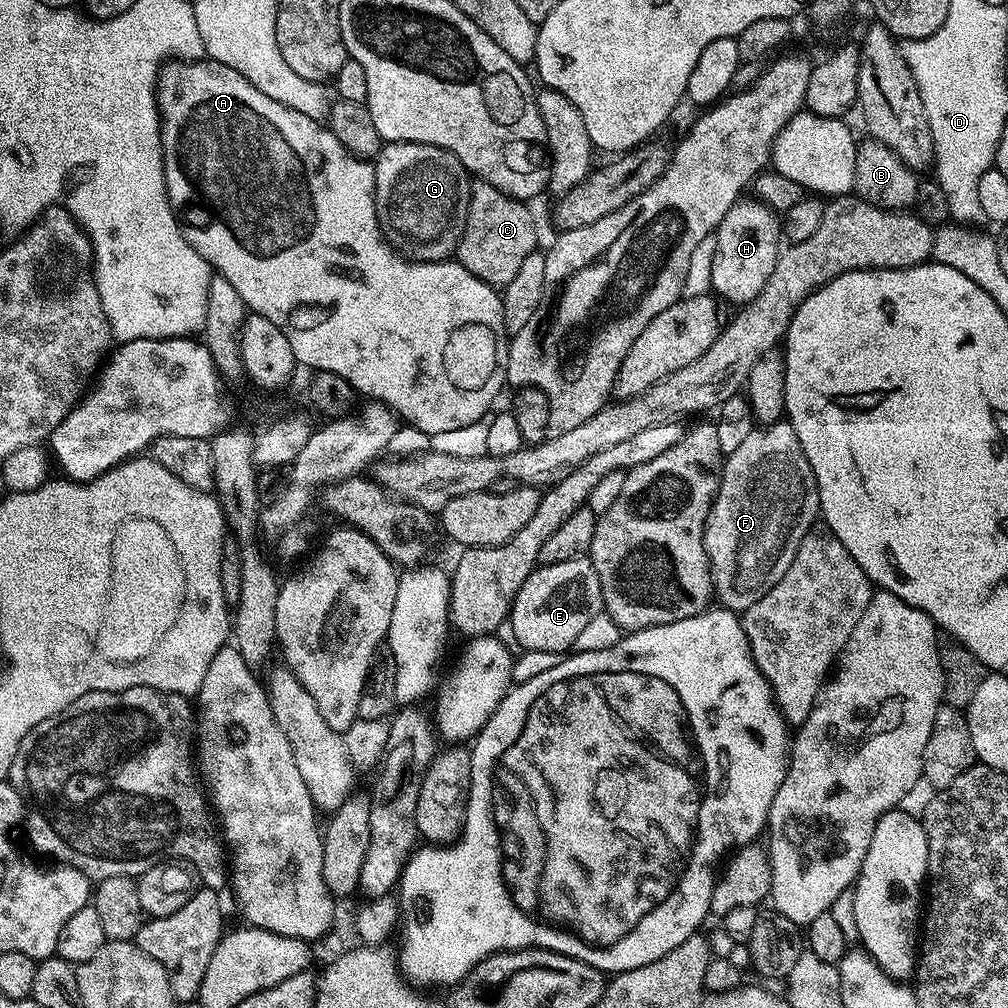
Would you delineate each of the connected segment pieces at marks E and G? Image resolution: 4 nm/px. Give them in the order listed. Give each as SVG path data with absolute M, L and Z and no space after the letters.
M591 559L545 564L537 567L528 575L526 582L522 582L512 604L510 625L521 649L564 654L575 645L586 622L601 615L603 607L602 590Z
M406 142L385 143L374 157L374 167L381 229L415 261L451 257L468 213L468 169L444 148Z

